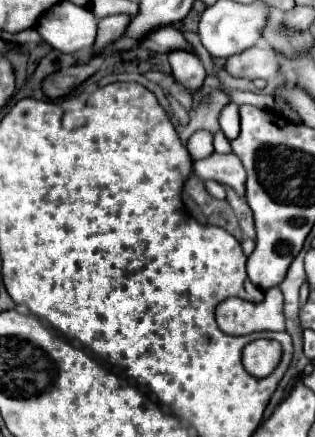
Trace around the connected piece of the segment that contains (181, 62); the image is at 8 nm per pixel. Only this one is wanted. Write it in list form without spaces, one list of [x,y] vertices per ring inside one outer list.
[[[172,51],[172,55],[168,55],[168,57],[170,57],[174,79],[180,85],[184,85],[186,89],[192,89],[192,91],[202,89],[206,71],[196,55],[186,53],[186,51]]]

